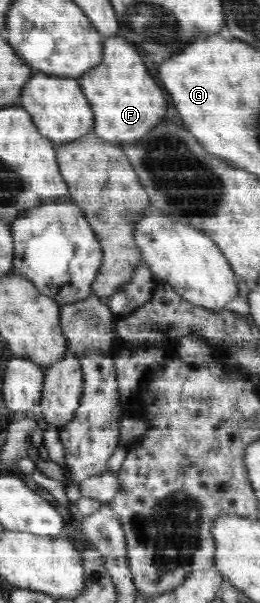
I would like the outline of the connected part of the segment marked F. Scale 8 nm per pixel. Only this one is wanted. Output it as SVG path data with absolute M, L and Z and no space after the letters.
M121 35L104 37L104 59L79 79L85 97L96 114L93 133L111 144L133 144L144 139L165 119L167 93L157 85L145 66L139 51Z

